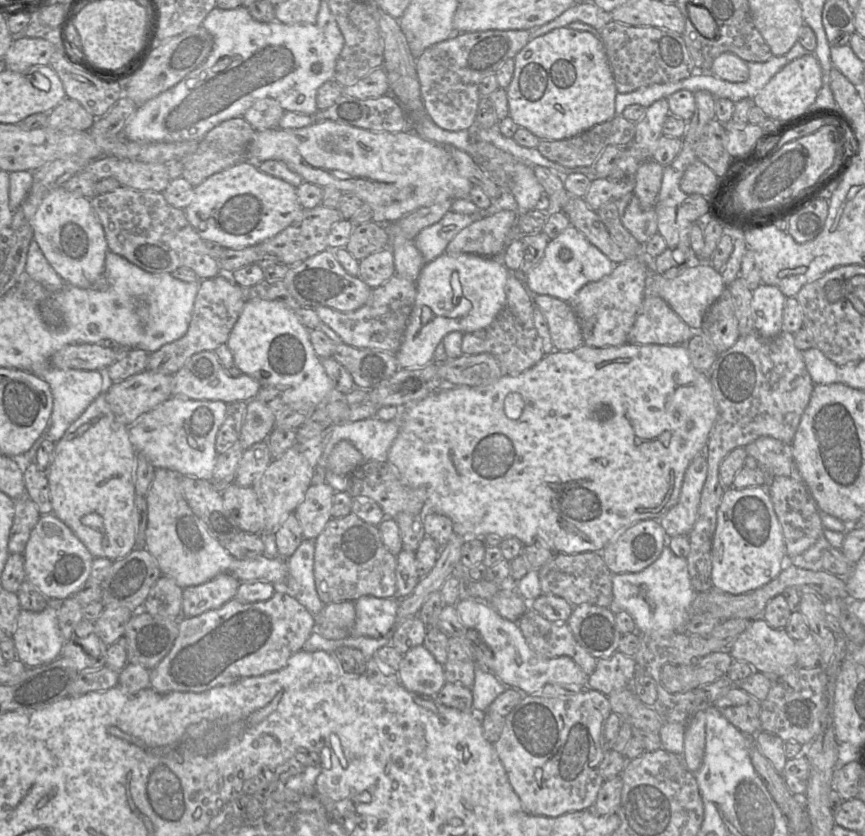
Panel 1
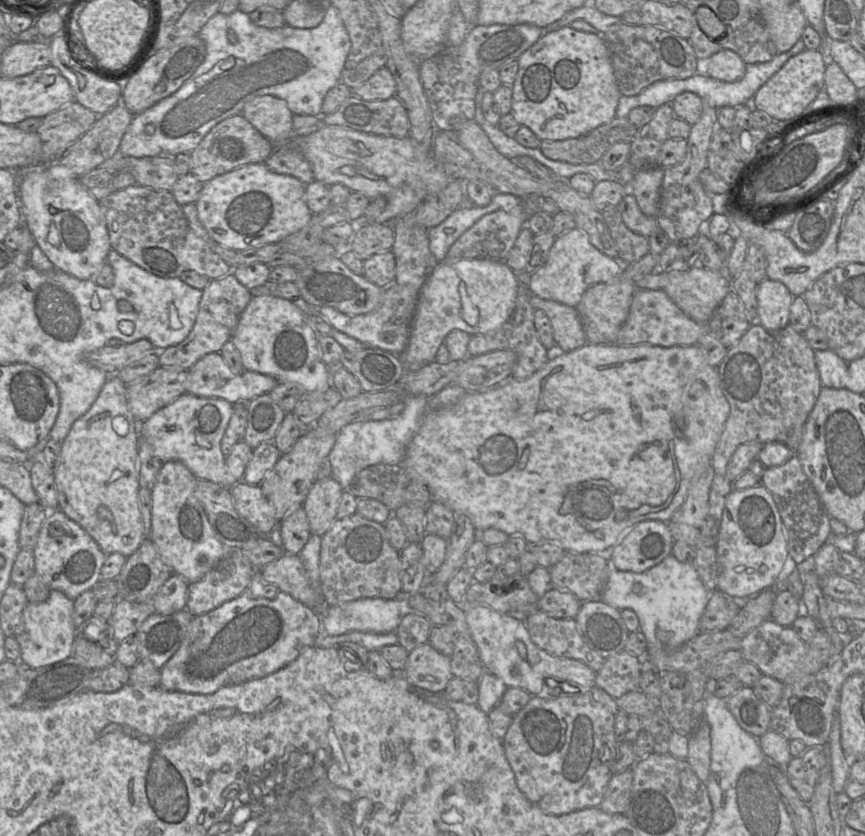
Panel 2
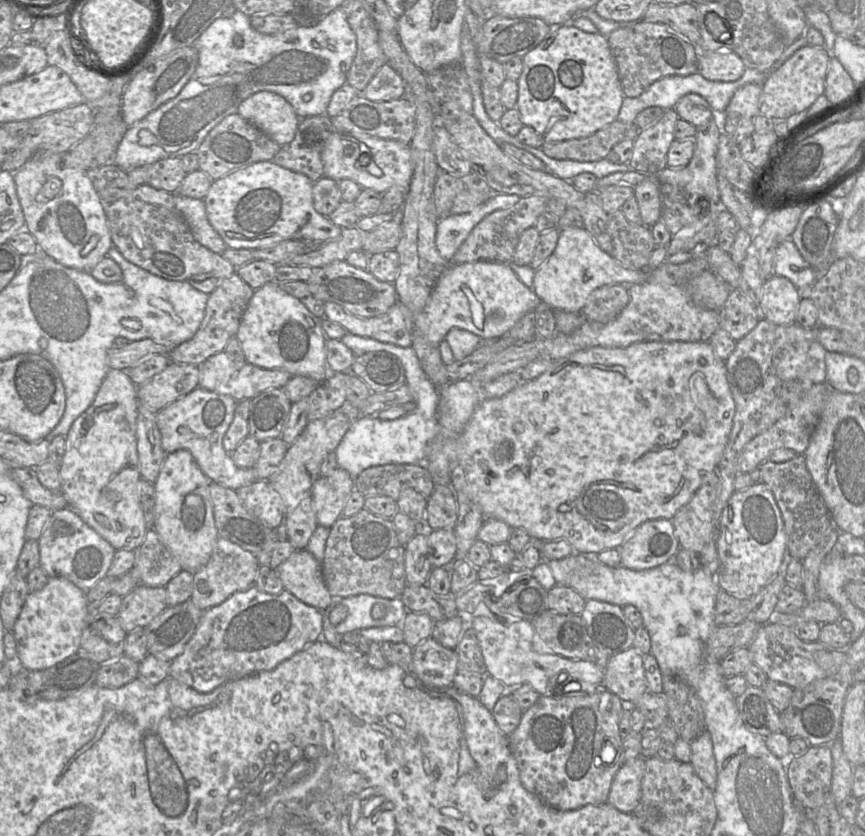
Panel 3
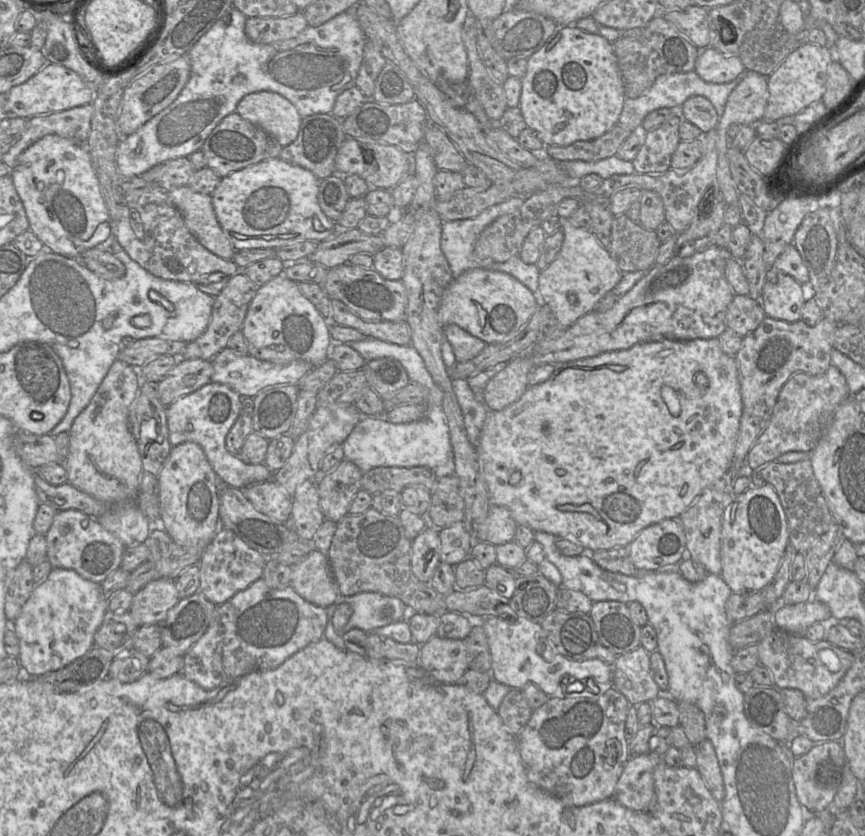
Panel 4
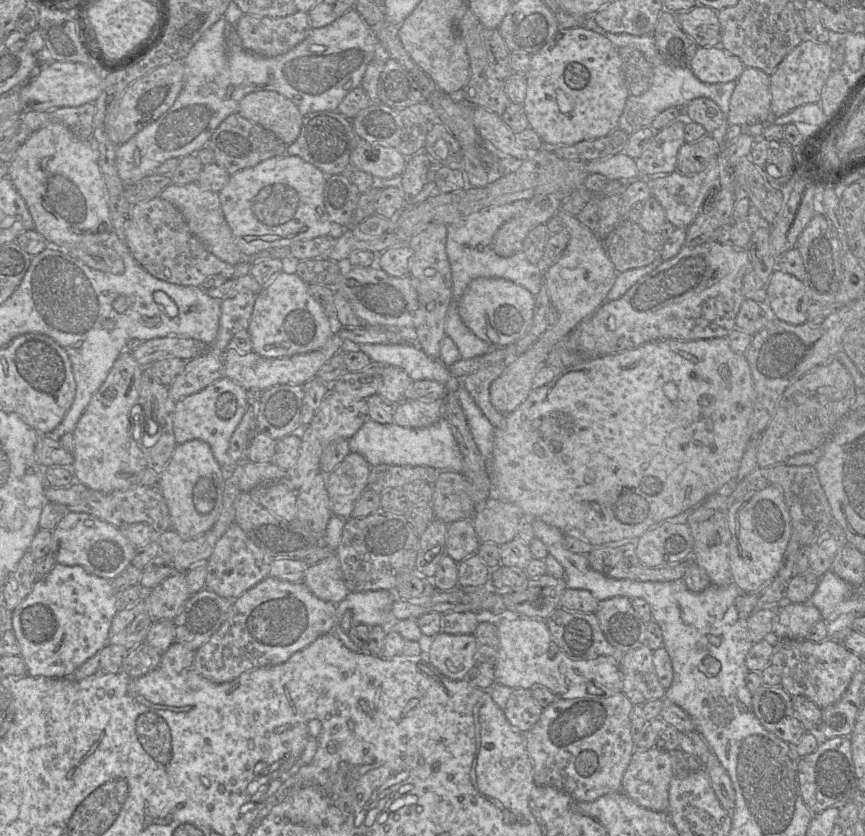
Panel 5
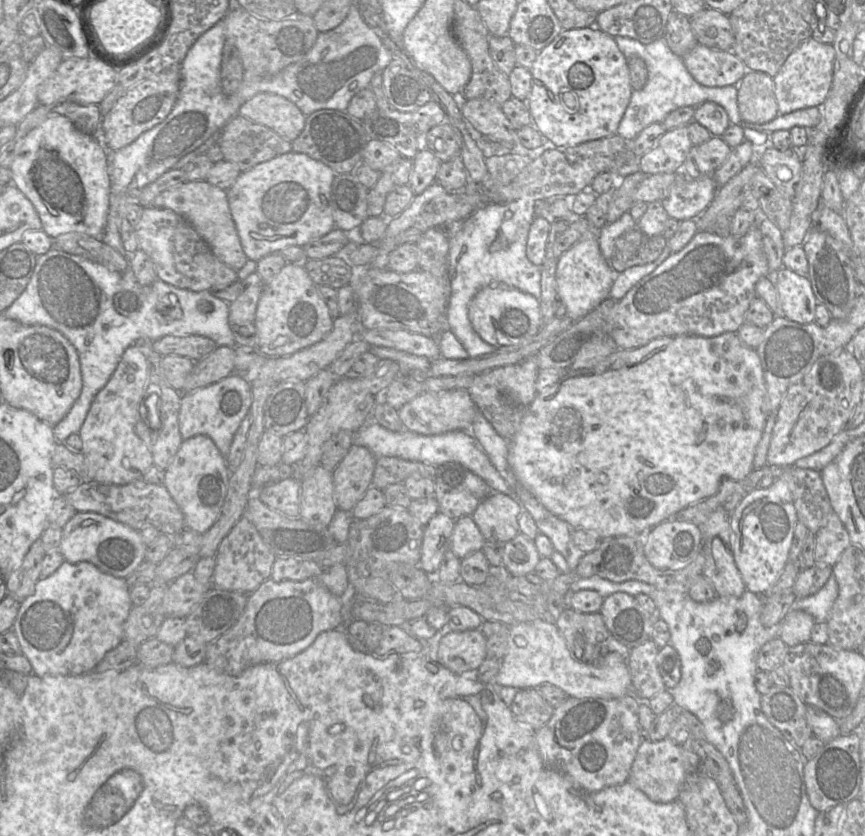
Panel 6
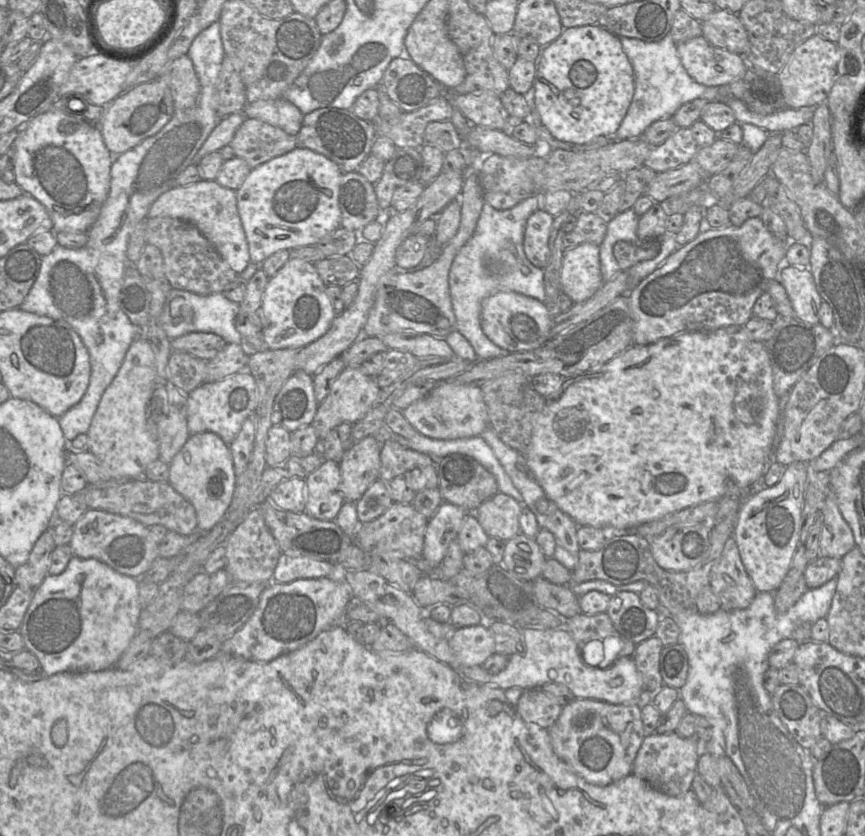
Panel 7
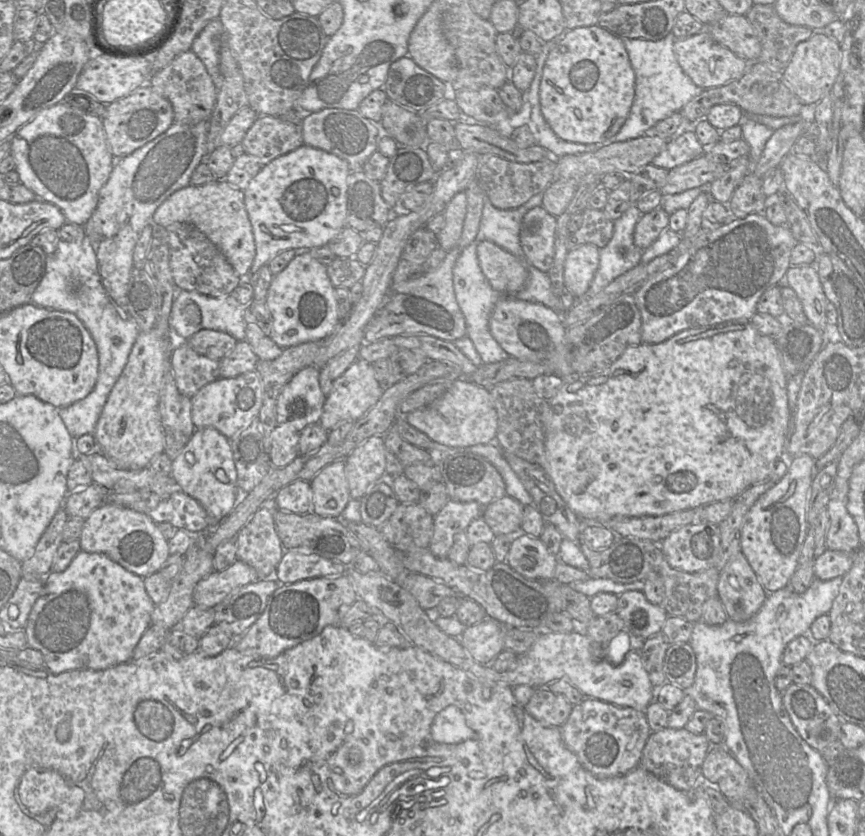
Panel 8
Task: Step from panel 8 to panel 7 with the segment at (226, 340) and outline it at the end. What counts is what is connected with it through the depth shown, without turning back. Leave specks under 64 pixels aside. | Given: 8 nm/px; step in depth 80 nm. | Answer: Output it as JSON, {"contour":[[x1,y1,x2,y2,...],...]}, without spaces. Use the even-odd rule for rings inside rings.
{"contour":[[191,332,171,339,172,351,186,352,208,361,213,359,226,345,225,340,214,333]]}

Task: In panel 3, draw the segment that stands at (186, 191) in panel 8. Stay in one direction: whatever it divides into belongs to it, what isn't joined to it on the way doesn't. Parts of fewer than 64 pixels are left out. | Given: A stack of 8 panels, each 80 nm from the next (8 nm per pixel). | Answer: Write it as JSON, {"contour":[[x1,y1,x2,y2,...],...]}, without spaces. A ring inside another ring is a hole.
{"contour":[[173,193,174,204,188,223,194,239,209,250,222,254,227,248,219,233,210,224,203,199]]}

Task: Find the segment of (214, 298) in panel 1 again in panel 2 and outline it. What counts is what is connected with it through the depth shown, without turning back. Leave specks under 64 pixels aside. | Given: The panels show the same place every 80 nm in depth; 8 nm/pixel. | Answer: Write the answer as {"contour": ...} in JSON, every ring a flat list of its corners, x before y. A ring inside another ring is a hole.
{"contour":[[232,273,218,279,211,279,202,291,198,314,189,335,175,346,156,351,159,352,160,366,188,370,205,355,219,352,232,337,241,313,252,298,250,290]]}

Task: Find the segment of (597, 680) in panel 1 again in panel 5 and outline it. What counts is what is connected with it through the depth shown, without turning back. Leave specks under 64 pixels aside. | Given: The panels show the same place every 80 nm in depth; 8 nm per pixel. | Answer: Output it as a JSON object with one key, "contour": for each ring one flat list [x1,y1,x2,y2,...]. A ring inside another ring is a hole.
{"contour":[[644,644,625,653,620,662,621,692,630,699,633,705,664,699,666,695,666,689,660,684,653,664,653,652]]}

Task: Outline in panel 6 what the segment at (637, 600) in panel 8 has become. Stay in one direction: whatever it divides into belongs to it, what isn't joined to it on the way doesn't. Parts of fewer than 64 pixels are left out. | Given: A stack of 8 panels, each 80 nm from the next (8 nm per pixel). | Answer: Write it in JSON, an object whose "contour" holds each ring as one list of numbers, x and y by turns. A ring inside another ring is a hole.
{"contour":[[613,593,604,599,599,613,610,634,630,649,652,637,654,617,638,604,635,596]]}

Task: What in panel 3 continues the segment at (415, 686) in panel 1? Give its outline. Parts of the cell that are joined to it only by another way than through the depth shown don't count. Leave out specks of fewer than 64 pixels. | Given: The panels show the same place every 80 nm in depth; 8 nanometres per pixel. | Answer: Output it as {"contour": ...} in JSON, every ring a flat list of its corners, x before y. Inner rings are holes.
{"contour":[[430,637,413,648,409,669,424,685,447,688,453,683,457,666,456,650,446,648]]}

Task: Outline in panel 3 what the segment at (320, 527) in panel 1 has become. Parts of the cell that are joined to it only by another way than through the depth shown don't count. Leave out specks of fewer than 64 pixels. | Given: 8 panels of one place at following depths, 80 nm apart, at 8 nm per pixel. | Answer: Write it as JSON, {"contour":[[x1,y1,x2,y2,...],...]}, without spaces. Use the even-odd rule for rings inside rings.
{"contour":[[340,467,327,476,320,476,309,492,318,525,331,528,342,516,343,508,353,490,354,479]]}

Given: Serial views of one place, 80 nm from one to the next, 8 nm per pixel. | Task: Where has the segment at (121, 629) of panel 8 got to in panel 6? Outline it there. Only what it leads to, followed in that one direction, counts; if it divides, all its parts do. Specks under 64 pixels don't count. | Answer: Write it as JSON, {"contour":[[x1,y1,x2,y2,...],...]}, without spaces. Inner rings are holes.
{"contour":[[64,561,53,574,40,578,34,592,20,603,12,630,35,675,84,675,94,671,105,654,123,641,124,624,132,607,125,578,104,573,90,562]]}

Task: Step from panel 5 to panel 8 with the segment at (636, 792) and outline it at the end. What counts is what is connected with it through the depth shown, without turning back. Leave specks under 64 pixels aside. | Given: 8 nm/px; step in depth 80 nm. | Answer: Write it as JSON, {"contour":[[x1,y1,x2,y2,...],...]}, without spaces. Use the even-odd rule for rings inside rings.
{"contour":[[666,727,650,734,639,766,677,790,690,790,703,781,703,762,713,746,704,733,694,734,686,728]]}

